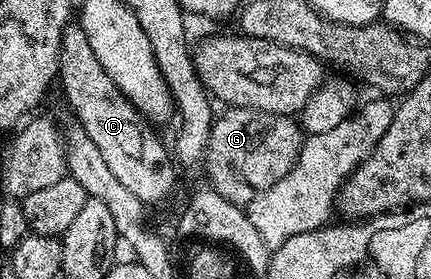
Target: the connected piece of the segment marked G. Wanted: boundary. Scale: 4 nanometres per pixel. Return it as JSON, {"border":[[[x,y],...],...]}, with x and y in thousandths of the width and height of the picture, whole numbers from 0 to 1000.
{"border":[[[538,380],[520,391],[522,405],[506,412],[497,427],[490,466],[485,470],[485,505],[476,527],[476,570],[471,606],[483,670],[497,688],[517,695],[527,724],[575,735],[596,692],[638,667],[657,624],[666,624],[684,595],[684,581],[698,548],[703,513],[703,462],[680,416],[650,416],[619,394],[599,387],[545,387]]]}

